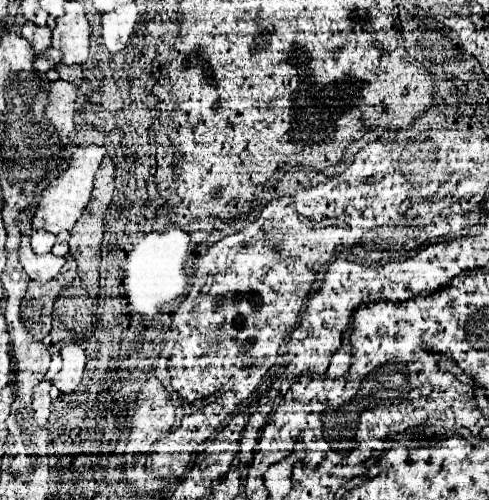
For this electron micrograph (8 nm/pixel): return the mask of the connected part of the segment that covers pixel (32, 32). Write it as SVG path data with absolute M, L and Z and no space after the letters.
M26 22L26 24L22 26L20 34L22 34L30 44L32 44L32 48L34 48L34 52L36 52L36 54L42 54L44 50L48 50L48 48L50 48L52 30L50 30L48 26L40 28L40 26L32 24L32 22Z

